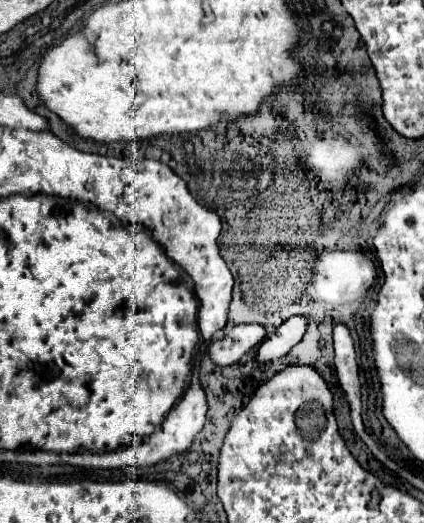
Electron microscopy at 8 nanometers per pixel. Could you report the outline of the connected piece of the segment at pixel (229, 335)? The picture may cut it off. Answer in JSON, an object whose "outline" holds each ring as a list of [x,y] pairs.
{"outline":[[[257,323],[235,325],[209,345],[209,357],[217,365],[233,365],[245,353],[257,347],[265,337],[267,337],[267,331],[263,325],[257,325]]]}

